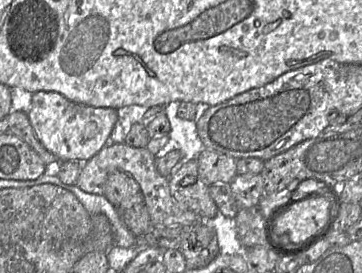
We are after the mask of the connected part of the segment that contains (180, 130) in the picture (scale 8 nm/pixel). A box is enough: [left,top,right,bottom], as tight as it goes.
[164,113,205,161]

